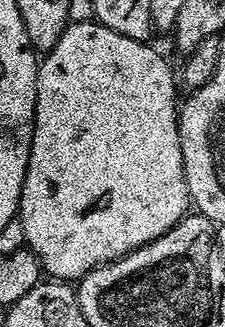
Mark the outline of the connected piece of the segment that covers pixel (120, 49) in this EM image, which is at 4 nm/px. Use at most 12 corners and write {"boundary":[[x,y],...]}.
{"boundary":[[89,20],[41,57],[18,216],[77,282],[191,211],[176,72]]}

